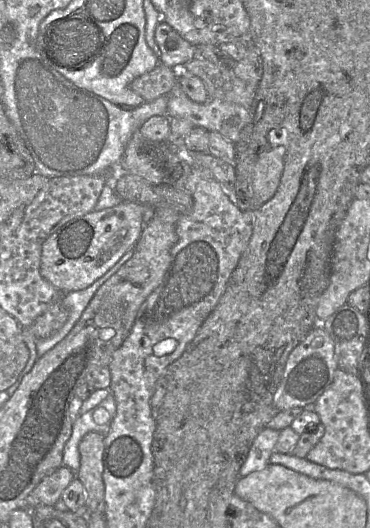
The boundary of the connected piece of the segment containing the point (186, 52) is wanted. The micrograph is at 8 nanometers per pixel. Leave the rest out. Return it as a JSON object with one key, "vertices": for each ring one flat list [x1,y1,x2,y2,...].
{"vertices":[[161,22,156,27,155,41,160,51,160,63,171,68,179,69,196,57,197,47,182,38,166,22]]}

